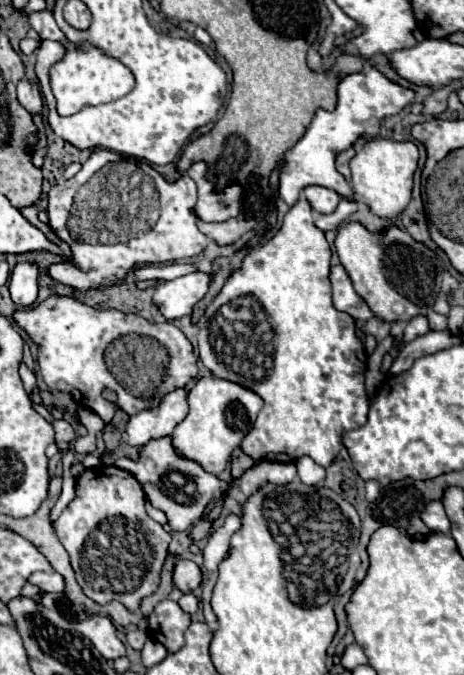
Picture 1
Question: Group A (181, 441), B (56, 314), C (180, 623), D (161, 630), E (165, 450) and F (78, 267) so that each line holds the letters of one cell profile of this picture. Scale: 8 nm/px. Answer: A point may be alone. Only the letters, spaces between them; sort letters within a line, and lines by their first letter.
A
B
C D
E
F

